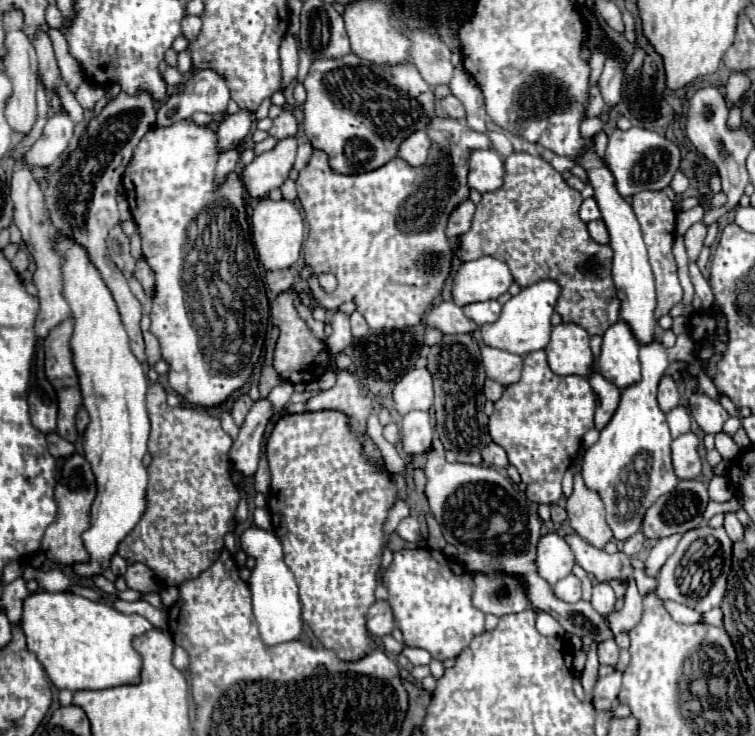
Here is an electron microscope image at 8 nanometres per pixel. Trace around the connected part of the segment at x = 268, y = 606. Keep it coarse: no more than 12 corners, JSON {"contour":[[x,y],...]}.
{"contour":[[249,527],[253,613],[267,645],[299,639],[301,601],[273,531]]}

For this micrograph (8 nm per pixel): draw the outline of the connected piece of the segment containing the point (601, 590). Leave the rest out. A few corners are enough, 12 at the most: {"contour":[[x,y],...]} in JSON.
{"contour":[[609,583],[593,585],[591,603],[597,613],[609,615],[615,593]]}

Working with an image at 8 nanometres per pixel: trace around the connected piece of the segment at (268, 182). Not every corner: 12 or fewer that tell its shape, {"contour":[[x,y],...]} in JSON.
{"contour":[[281,139],[243,169],[251,197],[265,197],[289,177],[297,139]]}

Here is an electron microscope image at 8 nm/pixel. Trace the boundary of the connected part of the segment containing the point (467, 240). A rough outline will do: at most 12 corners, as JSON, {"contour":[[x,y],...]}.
{"contour":[[543,157],[505,159],[461,259],[561,285],[565,323],[603,335],[621,299],[581,193]]}

